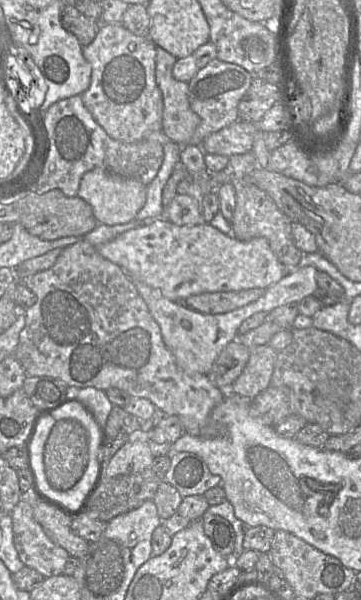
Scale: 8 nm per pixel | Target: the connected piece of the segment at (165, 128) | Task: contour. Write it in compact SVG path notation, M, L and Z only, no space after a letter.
M156 46L156 83L163 99L162 131L169 140L185 146L190 144L200 117L191 109L188 83L176 80L172 70L177 58Z

